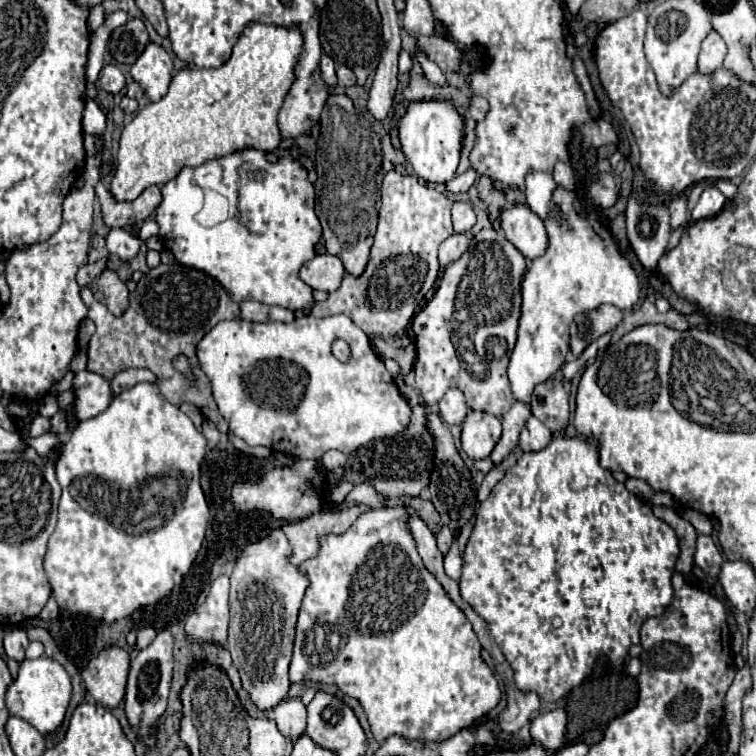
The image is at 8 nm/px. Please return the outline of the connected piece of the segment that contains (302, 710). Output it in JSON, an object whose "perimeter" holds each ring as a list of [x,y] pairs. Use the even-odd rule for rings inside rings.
{"perimeter":[[[284,699],[270,717],[276,721],[278,731],[292,741],[306,731],[306,707],[302,699]]]}

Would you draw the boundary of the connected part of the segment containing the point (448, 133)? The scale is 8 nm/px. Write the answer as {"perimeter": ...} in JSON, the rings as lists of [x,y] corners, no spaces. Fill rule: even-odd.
{"perimeter":[[[414,101],[400,119],[400,143],[412,169],[430,183],[448,183],[456,175],[464,119],[450,101]]]}

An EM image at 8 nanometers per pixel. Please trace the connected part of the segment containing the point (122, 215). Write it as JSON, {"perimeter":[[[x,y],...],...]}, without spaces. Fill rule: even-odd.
{"perimeter":[[[99,182],[96,185],[96,196],[101,201],[104,223],[110,229],[142,223],[148,217],[152,217],[152,213],[160,205],[160,187],[158,185],[146,187],[134,201],[110,201],[104,205],[104,195],[108,195],[108,191],[104,191],[104,185]]]}

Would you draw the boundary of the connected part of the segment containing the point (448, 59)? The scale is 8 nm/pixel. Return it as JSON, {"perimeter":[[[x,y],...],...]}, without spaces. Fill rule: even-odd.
{"perimeter":[[[420,35],[416,39],[416,47],[430,59],[434,61],[442,71],[458,71],[460,69],[460,61],[462,61],[462,53],[458,51],[458,47],[444,37],[424,37]]]}

